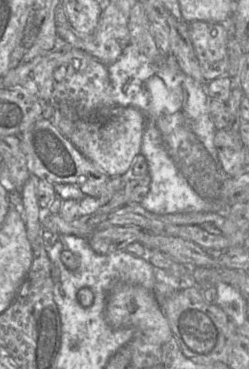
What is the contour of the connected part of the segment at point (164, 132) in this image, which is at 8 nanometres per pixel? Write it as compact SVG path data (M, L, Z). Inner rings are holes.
M129 44L122 55L107 67L116 107L134 107L140 110L146 119L141 154L146 159L151 183L141 206L158 215L200 212L219 213L227 217L227 209L232 205L225 201L224 185L230 177L221 165L214 144L217 130L210 115L210 97L205 84L183 73L172 55L165 56L162 62L157 62L140 52L136 46Z

